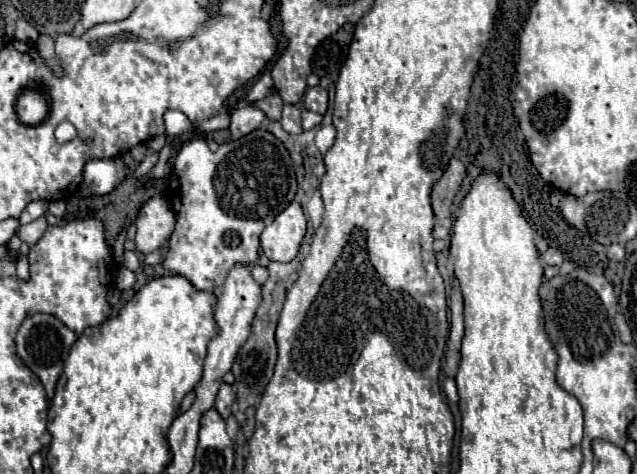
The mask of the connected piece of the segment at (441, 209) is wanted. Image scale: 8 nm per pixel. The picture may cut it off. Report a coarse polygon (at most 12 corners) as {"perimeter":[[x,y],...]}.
{"perimeter":[[451,159],[435,183],[431,201],[439,219],[451,217],[453,197],[467,171]]}

